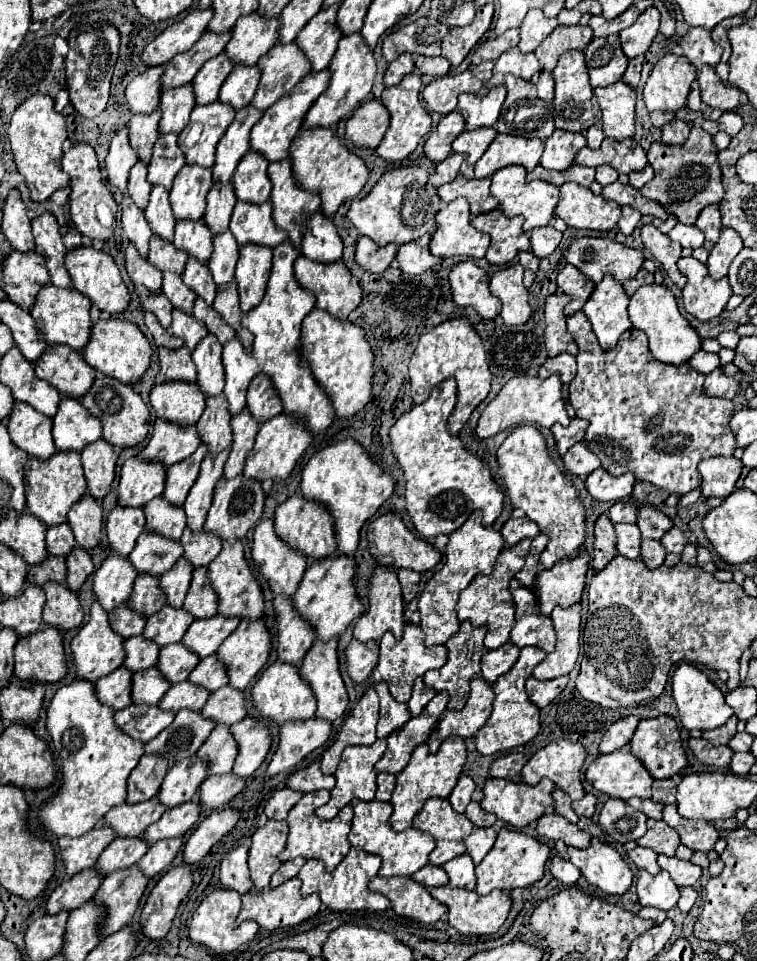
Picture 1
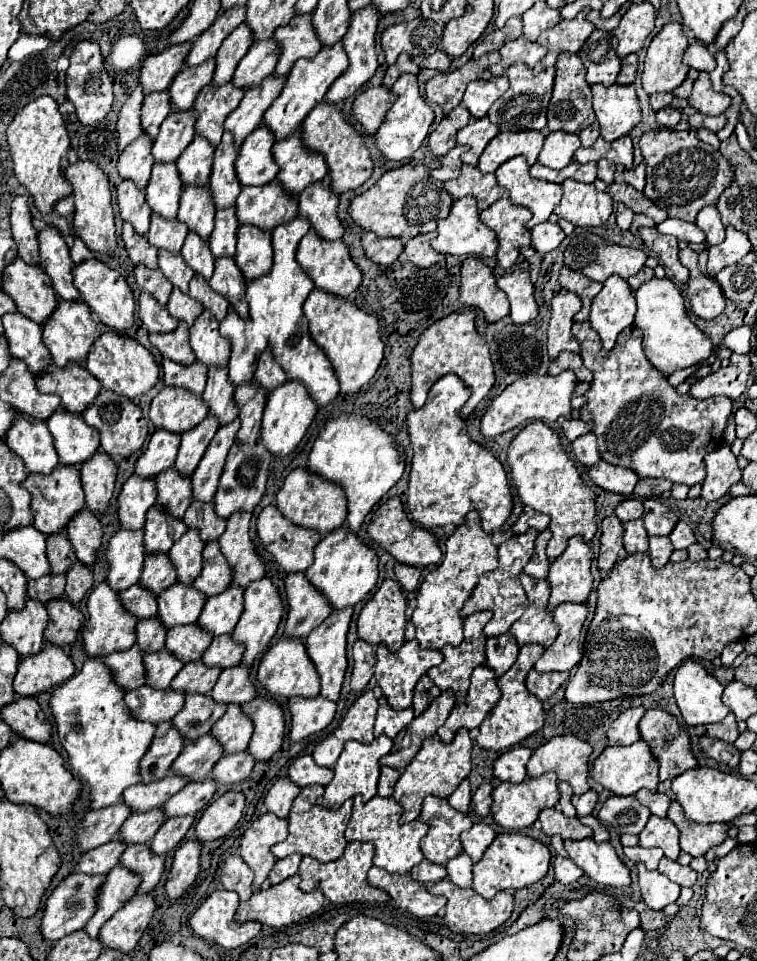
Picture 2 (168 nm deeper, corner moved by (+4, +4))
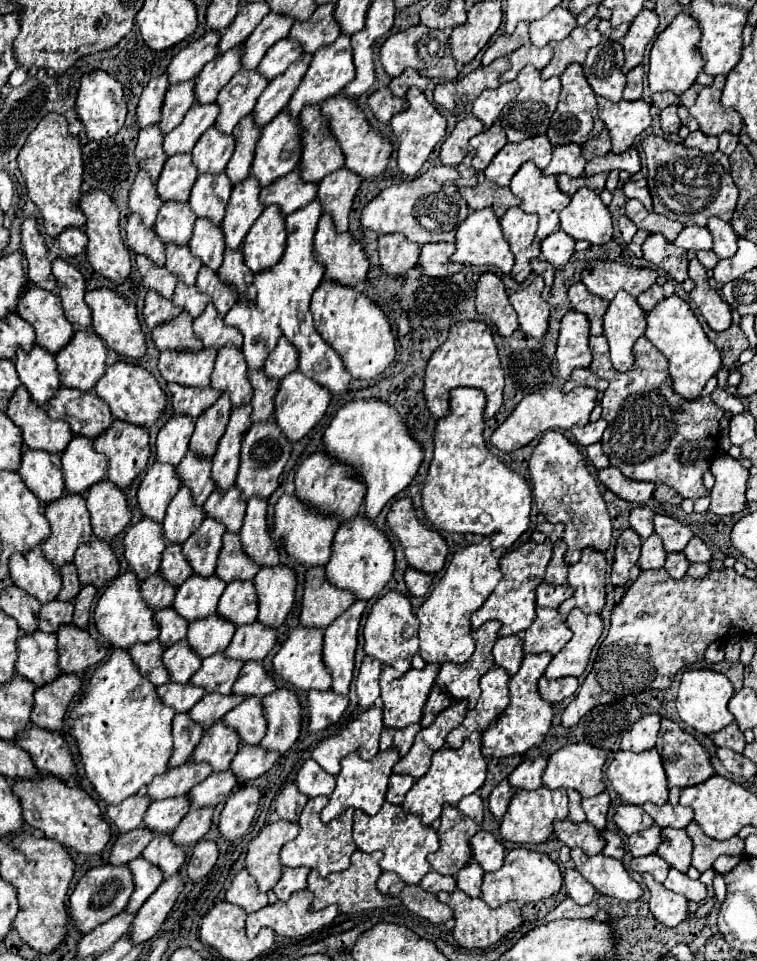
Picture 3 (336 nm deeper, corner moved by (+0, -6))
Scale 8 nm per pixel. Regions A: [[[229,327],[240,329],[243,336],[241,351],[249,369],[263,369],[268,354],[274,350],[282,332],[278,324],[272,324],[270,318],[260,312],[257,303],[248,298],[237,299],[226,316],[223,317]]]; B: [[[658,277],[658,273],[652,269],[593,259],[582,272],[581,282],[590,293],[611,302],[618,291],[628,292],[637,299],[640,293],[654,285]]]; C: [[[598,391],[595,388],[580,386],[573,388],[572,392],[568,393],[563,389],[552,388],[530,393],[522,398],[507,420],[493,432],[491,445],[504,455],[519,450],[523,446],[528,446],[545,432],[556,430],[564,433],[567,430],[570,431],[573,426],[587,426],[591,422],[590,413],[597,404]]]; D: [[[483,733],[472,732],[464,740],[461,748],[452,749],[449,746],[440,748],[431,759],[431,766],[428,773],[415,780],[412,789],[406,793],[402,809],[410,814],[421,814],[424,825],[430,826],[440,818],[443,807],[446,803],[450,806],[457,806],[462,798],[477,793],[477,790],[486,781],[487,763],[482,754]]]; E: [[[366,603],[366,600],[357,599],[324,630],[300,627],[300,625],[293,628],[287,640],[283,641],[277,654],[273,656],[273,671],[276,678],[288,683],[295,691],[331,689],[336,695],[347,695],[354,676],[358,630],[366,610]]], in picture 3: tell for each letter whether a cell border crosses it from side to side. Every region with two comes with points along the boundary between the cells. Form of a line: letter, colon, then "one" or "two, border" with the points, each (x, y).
A: one
B: one
C: one
D: one
E: two, border (324, 630), (321, 658), (331, 676), (331, 688)

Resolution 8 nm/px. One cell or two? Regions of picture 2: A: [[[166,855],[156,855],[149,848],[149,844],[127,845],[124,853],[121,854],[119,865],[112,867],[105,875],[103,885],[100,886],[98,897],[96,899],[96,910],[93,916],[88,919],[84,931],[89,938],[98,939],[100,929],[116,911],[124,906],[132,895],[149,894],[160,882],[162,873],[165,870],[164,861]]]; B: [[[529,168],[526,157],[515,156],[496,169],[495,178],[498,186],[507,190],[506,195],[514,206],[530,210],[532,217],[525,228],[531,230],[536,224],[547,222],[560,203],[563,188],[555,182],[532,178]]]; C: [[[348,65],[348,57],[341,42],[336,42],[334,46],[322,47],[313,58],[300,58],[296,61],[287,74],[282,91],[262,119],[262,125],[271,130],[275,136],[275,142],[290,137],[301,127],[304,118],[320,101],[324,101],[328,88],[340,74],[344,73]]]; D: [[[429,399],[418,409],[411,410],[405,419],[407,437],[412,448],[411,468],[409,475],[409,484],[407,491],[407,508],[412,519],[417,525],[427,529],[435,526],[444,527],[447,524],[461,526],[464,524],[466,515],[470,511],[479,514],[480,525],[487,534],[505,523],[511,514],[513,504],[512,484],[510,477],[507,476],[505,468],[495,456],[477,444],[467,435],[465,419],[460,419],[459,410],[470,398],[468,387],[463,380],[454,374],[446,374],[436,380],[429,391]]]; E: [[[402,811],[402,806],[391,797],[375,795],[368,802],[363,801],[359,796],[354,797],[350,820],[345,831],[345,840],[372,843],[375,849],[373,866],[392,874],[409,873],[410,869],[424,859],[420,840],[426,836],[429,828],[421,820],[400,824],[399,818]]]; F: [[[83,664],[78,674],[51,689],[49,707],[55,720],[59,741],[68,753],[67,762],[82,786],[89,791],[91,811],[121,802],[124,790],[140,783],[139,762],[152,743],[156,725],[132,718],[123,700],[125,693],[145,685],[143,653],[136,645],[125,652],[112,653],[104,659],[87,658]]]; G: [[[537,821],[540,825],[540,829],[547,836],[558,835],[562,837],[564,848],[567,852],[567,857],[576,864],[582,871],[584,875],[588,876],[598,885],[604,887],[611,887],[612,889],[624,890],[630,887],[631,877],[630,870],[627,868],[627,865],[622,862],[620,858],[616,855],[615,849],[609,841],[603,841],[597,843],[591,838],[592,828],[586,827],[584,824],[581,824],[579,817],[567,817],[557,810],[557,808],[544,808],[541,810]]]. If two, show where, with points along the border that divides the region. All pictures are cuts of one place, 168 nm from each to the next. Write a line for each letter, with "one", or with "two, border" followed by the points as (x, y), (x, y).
A: two, border (118, 865), (126, 867), (139, 879), (139, 883), (135, 888), (135, 894)
B: one
C: one
D: one
E: one
F: two, border (103, 659), (112, 678), (124, 693)
G: two, border (590, 838), (576, 839), (562, 840)

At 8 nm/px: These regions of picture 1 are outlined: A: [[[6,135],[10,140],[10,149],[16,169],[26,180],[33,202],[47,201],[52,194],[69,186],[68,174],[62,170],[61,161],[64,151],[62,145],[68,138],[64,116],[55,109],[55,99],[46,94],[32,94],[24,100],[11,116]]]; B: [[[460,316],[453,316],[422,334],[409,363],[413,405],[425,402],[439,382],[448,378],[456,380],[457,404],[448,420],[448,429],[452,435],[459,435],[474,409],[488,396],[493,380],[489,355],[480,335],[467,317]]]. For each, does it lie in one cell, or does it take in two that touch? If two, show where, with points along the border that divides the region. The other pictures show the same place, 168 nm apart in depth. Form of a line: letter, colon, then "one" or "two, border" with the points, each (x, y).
A: one
B: one

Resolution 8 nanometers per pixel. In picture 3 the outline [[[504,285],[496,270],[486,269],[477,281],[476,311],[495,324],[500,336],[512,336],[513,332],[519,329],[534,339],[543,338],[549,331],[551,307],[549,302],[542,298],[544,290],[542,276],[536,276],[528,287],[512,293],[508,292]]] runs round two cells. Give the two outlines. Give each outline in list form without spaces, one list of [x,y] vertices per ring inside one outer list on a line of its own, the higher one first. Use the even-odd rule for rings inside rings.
[[[486,269],[476,286],[476,311],[495,324],[500,336],[512,336],[519,329],[518,315],[509,301],[510,292],[496,270]]]
[[[536,276],[528,287],[510,293],[509,301],[516,311],[519,330],[534,339],[543,338],[549,331],[551,307],[542,298],[544,280]]]

